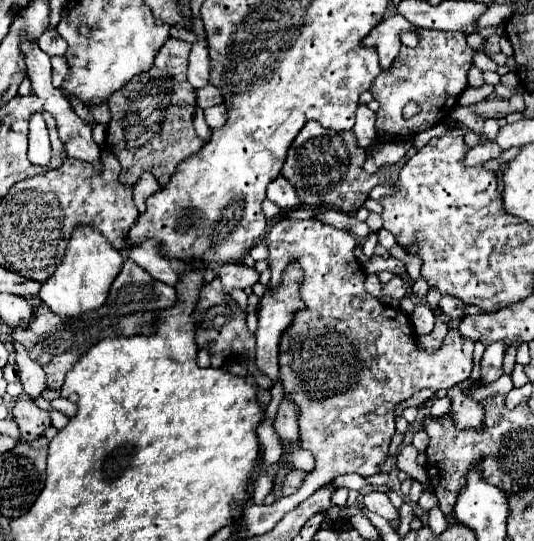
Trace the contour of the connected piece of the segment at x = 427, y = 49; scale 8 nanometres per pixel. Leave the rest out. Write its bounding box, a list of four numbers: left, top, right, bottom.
[371,33,475,141]

